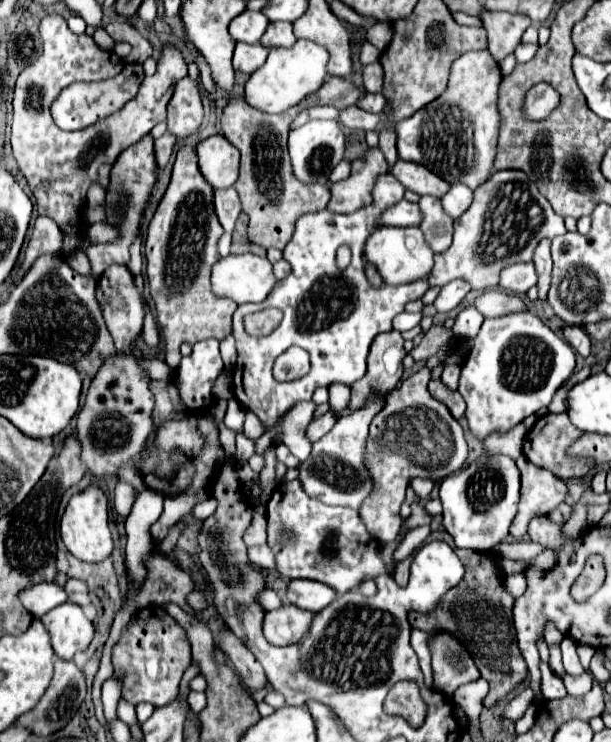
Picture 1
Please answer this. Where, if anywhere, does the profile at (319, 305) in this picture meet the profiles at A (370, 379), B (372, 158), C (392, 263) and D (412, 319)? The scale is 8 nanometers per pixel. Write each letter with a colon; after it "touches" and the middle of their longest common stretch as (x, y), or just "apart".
A: touches (368, 353)
B: touches (363, 206)
C: touches (406, 283)
D: touches (394, 317)

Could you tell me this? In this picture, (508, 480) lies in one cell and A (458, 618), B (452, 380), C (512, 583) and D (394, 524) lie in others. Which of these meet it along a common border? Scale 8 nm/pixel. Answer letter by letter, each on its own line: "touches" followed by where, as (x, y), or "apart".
A: touches (473, 549)
B: apart
C: apart
D: touches (450, 474)

